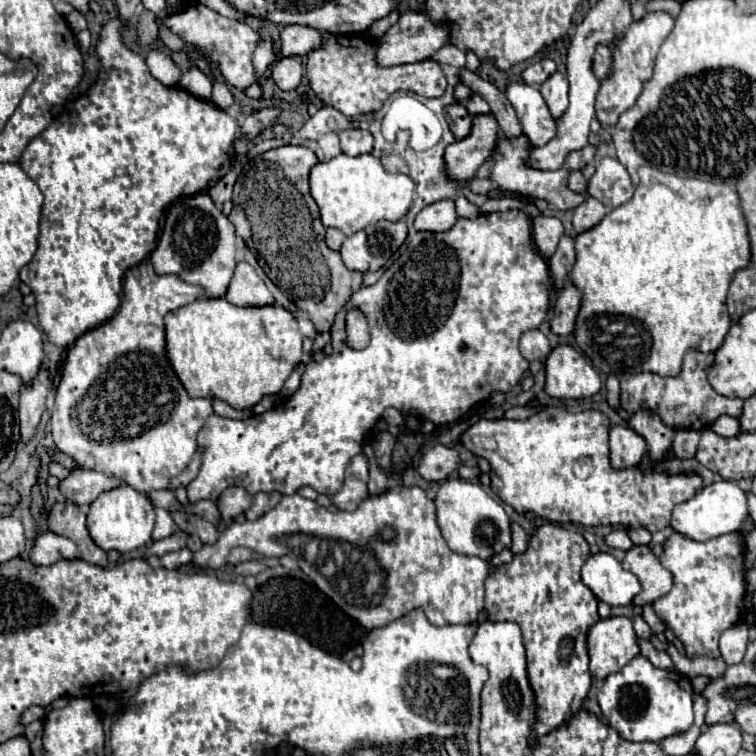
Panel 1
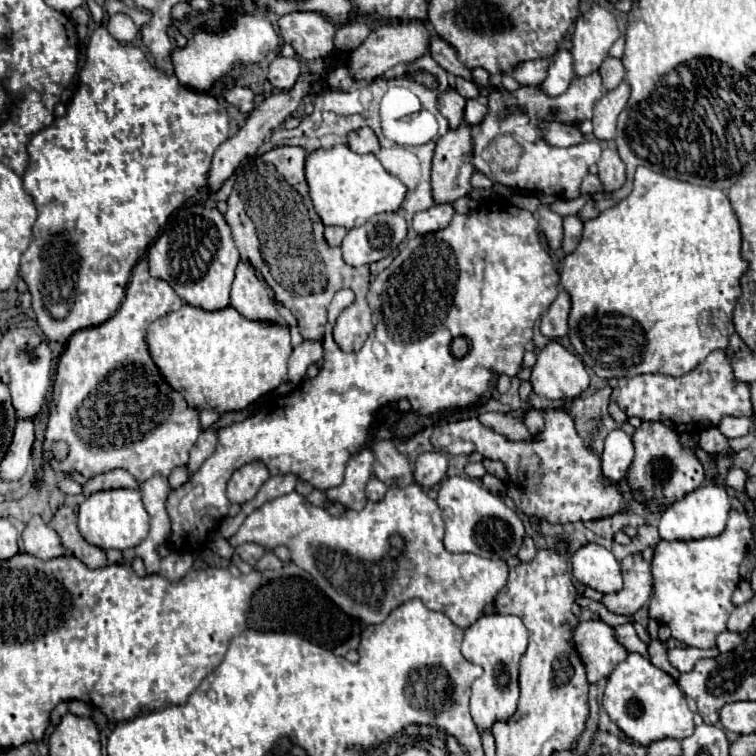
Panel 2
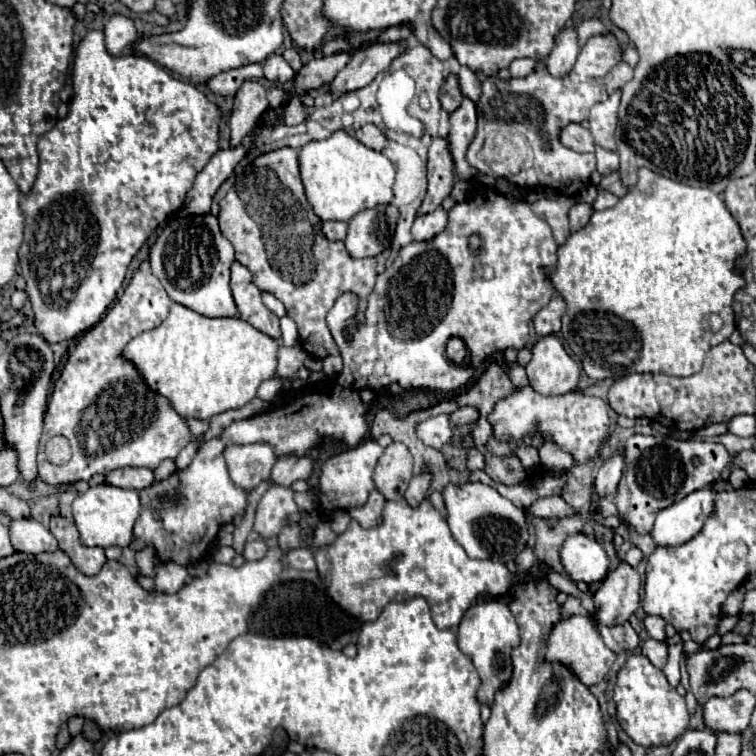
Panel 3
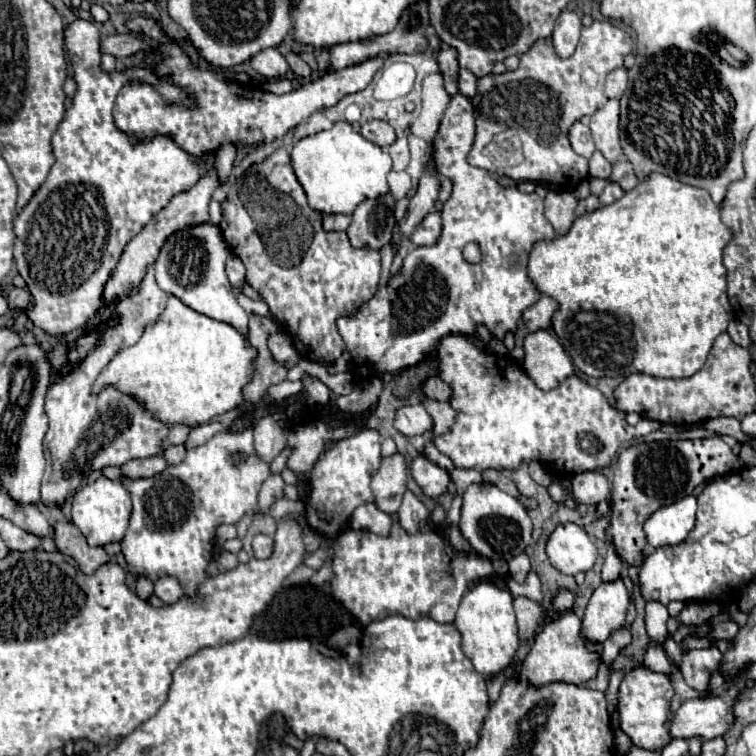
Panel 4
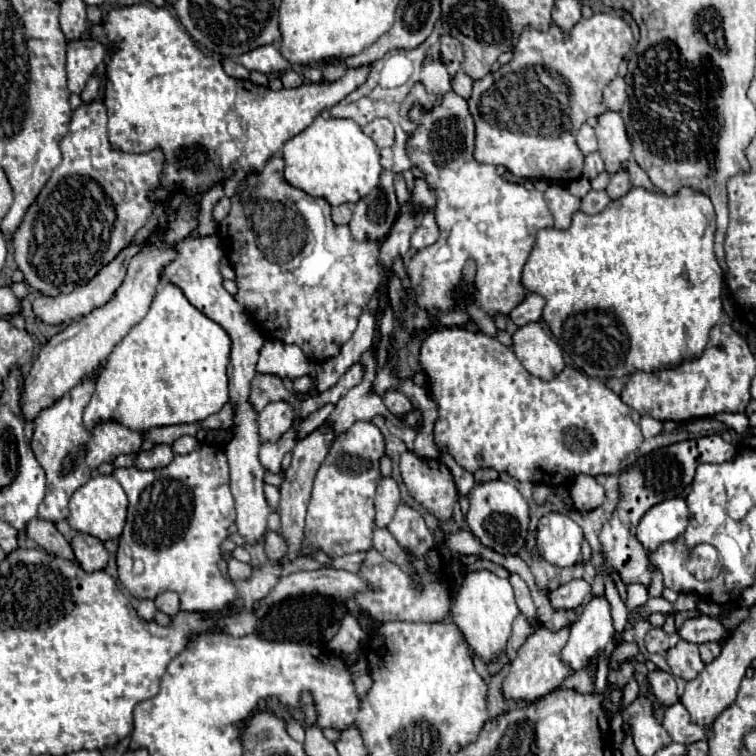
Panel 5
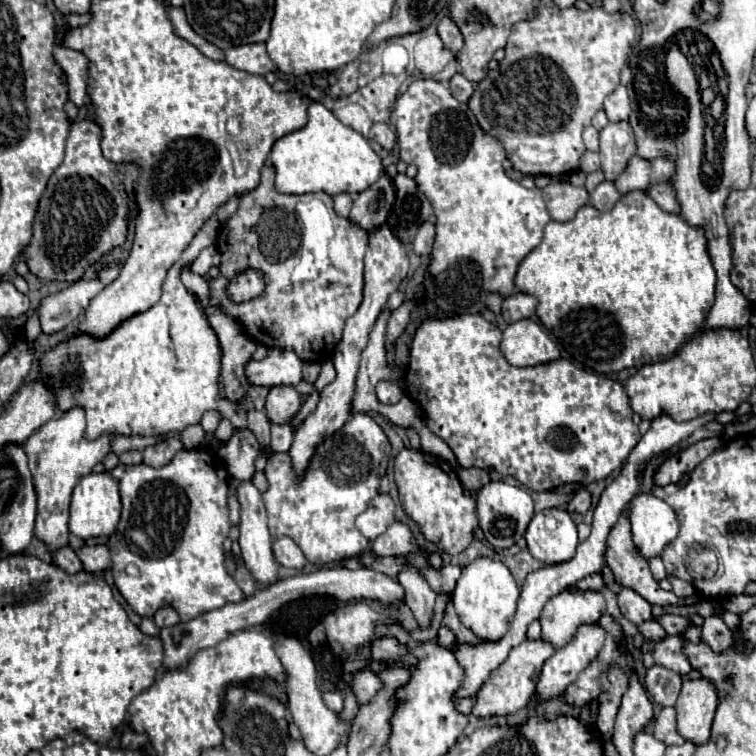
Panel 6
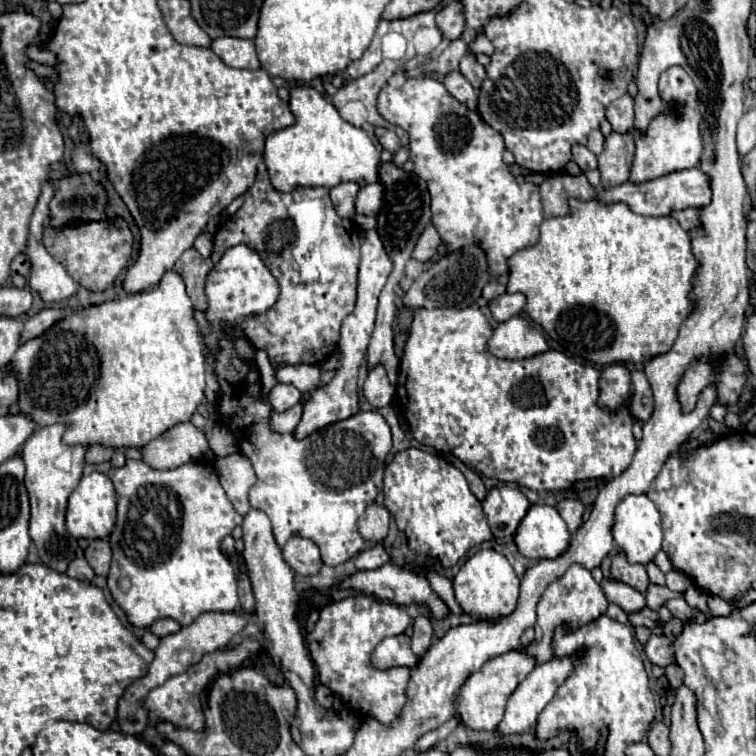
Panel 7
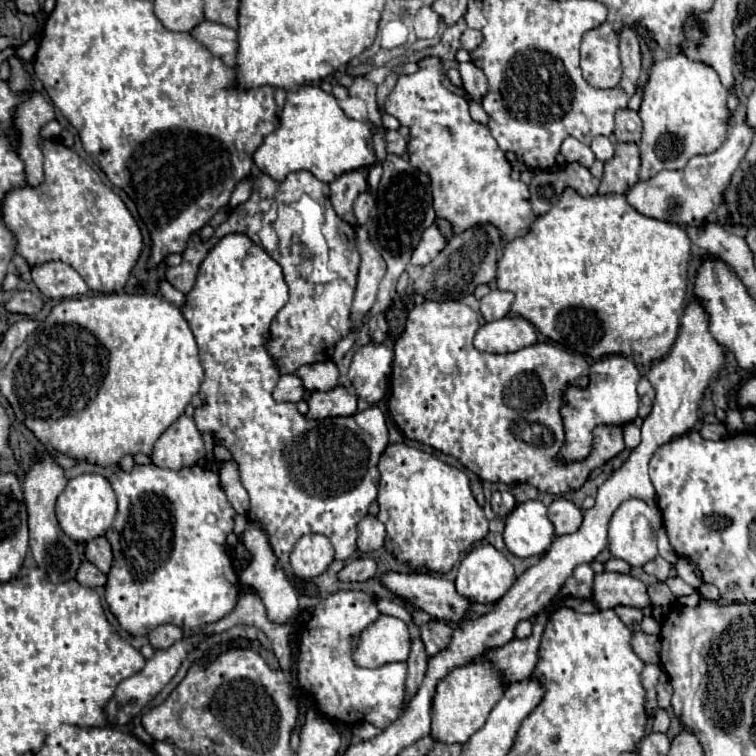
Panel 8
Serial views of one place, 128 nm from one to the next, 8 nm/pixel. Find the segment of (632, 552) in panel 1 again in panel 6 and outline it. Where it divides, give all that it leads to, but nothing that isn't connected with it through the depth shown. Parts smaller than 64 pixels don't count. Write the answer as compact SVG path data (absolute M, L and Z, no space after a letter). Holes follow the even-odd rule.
M582 624L576 636L544 662L540 680L536 684L536 696L552 698L564 692L568 684L572 684L578 674L584 672L584 668L598 656L604 640L606 632L600 624Z

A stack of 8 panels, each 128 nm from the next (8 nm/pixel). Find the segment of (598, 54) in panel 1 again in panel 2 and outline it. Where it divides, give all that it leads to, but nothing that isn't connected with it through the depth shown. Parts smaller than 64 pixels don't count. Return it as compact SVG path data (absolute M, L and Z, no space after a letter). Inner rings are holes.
M606 56L598 72L602 76L604 88L608 88L608 90L616 88L624 80L624 76L626 76L626 70L624 70L622 62L618 58L614 58L614 56Z

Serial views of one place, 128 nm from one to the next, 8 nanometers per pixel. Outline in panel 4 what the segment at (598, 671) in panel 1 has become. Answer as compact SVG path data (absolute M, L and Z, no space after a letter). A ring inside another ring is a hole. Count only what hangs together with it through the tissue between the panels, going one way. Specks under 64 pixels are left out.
M566 612L558 620L550 622L536 636L532 650L524 658L520 678L532 682L534 686L542 686L542 684L556 682L556 680L570 682L570 684L584 684L584 682L596 678L598 668L602 664L602 654L586 648L586 642L580 636L580 628L582 628L582 620L574 612Z

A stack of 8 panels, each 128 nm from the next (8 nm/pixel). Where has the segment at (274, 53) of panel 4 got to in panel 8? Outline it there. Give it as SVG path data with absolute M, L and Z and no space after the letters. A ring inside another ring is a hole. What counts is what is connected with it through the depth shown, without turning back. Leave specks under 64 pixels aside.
M204 20L198 24L196 30L192 30L192 36L202 42L216 58L220 58L226 66L236 66L236 52L238 52L238 34L232 28L226 28L222 24L210 24Z

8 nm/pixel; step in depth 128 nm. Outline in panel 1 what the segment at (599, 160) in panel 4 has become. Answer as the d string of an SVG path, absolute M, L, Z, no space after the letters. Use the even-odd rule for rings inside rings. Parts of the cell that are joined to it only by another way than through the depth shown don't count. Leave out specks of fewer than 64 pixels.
M602 158L596 162L596 172L588 182L588 194L612 210L632 198L634 186L626 168L616 158Z

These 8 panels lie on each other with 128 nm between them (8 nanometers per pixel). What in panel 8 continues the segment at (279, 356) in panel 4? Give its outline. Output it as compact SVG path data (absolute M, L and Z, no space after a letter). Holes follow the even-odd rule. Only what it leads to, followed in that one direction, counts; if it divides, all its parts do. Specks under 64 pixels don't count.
M316 362L294 372L304 382L306 390L330 390L338 386L338 370L334 362Z

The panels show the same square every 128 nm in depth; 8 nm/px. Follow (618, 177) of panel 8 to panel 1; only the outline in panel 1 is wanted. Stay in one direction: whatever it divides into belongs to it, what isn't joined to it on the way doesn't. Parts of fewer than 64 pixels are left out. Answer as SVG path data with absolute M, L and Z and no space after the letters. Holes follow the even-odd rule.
M646 12L644 18L634 20L628 26L628 32L624 32L624 36L616 40L616 44L612 46L612 76L600 82L600 90L596 94L596 118L602 126L614 126L618 122L618 116L632 108L632 104L636 104L644 82L652 78L656 54L660 50L660 44L672 32L674 20L676 18L668 12Z

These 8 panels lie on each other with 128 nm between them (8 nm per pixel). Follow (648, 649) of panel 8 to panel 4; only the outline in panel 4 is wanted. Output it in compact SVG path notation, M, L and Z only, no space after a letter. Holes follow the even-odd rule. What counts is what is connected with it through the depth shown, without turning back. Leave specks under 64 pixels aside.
M706 648L706 650L690 650L682 658L682 676L684 682L698 690L700 694L710 692L710 678L712 672L722 670L724 654L718 648Z

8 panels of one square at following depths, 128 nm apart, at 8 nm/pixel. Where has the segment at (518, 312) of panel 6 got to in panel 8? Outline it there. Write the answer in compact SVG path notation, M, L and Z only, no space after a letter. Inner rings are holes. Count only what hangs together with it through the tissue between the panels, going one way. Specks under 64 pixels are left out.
M492 290L480 300L480 312L486 322L494 322L504 318L510 312L514 294L512 292L502 292L502 290Z

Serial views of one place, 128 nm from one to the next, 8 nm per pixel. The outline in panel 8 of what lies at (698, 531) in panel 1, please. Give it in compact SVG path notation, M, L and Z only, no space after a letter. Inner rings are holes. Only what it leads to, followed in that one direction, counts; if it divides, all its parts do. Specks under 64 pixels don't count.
M626 500L620 508L612 514L608 524L608 542L610 552L614 558L628 562L630 566L644 566L646 562L656 558L656 530L662 526L662 516L656 506L644 504L644 500Z

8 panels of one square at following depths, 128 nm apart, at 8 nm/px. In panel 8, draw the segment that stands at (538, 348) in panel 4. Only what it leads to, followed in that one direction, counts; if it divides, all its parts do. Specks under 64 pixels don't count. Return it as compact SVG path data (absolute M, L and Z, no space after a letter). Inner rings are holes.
M504 316L500 320L484 324L476 338L474 346L484 352L494 352L494 354L510 354L518 352L520 348L536 344L536 330L534 326L520 316Z

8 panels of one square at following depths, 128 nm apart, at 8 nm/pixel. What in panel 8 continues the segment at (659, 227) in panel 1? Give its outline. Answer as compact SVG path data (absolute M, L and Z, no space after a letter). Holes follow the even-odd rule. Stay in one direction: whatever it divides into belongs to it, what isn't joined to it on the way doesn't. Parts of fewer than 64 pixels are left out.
M566 188L562 198L550 208L548 214L540 216L532 224L530 232L524 238L514 238L512 242L506 244L504 254L498 260L496 282L498 282L498 290L508 290L508 292L516 294L516 300L512 302L512 312L514 314L530 320L546 338L550 338L552 342L564 346L568 352L582 354L582 356L586 352L594 360L600 360L600 358L610 356L610 354L620 354L620 356L632 358L638 364L648 364L648 362L664 358L670 352L670 348L672 348L672 344L674 344L674 340L678 336L678 326L680 326L680 316L684 312L686 286L688 286L690 248L692 248L692 242L688 240L688 234L686 234L686 230L682 226L672 224L672 222L662 222L662 220L656 220L656 218L648 218L648 216L636 212L626 202L626 198L622 194L608 194L608 196L594 194L594 196L584 198L584 196L576 194L572 188Z

